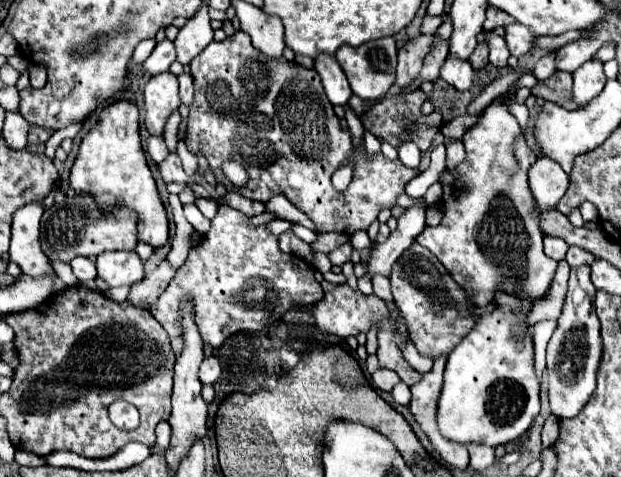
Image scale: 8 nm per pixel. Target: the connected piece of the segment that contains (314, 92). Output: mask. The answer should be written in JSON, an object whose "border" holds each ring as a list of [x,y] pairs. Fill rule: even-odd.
{"border":[[[236,31],[232,37],[226,37],[222,43],[212,41],[196,59],[190,63],[190,73],[194,79],[194,103],[188,115],[188,135],[186,147],[192,155],[204,155],[210,163],[210,171],[216,181],[226,187],[226,191],[236,191],[242,197],[252,201],[266,203],[274,195],[282,193],[294,207],[304,211],[314,223],[316,233],[342,233],[350,237],[356,231],[366,231],[372,221],[376,221],[382,209],[392,209],[398,195],[404,193],[404,187],[410,179],[420,175],[420,169],[406,167],[400,159],[390,161],[382,153],[368,157],[364,141],[354,147],[352,133],[340,127],[340,121],[322,89],[320,75],[314,69],[306,69],[298,63],[286,59],[266,59],[256,51],[242,31]],[[264,69],[268,73],[268,87],[264,91]],[[224,159],[240,161],[248,171],[248,185],[238,189],[224,177],[220,165]],[[354,161],[354,177],[344,193],[338,193],[330,177],[340,167],[340,163]]]}

